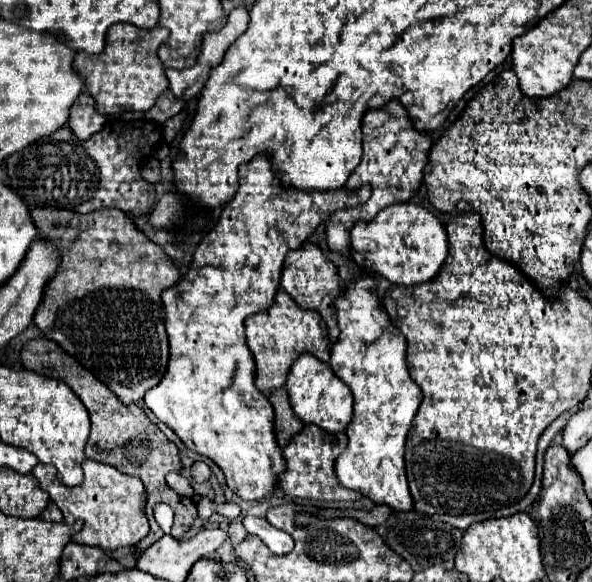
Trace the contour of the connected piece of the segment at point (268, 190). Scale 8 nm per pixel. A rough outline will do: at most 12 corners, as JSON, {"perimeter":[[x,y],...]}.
{"perimeter":[[269,161],[161,297],[143,401],[253,501],[285,469],[247,315],[357,193],[285,193]]}

